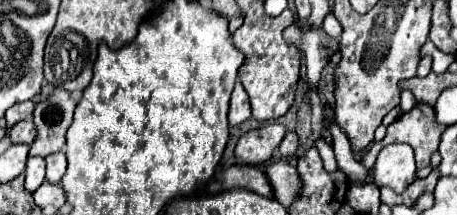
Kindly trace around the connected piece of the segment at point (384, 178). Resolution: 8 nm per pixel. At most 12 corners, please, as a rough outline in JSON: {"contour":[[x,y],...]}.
{"contour":[[382,148],[374,168],[378,184],[402,194],[414,182],[414,150]]}

